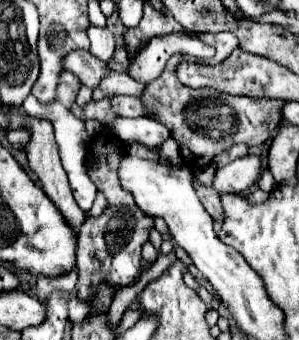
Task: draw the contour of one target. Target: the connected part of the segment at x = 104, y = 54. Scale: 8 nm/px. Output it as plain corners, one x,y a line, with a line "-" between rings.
89,26
87,34
89,34
89,40
91,40
91,50
89,52
97,60
107,62
113,56
113,50
115,50
113,34
107,28
97,28
97,26

